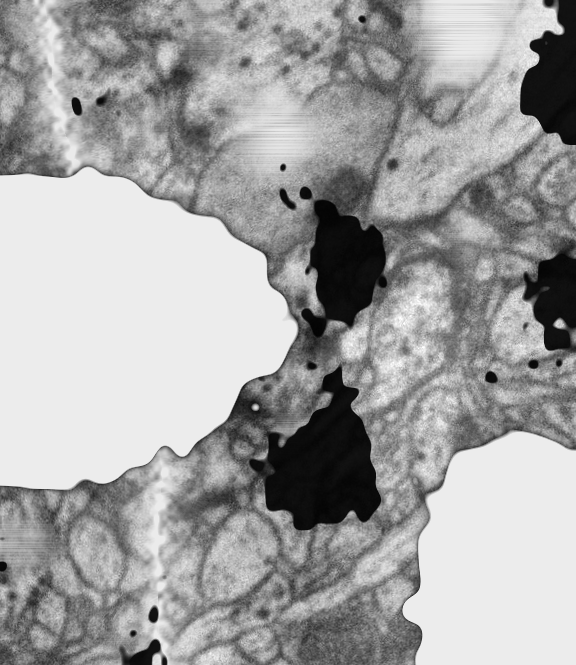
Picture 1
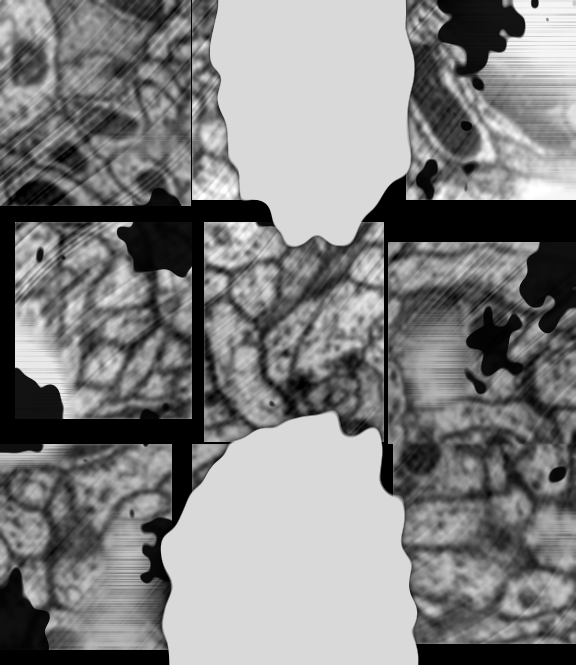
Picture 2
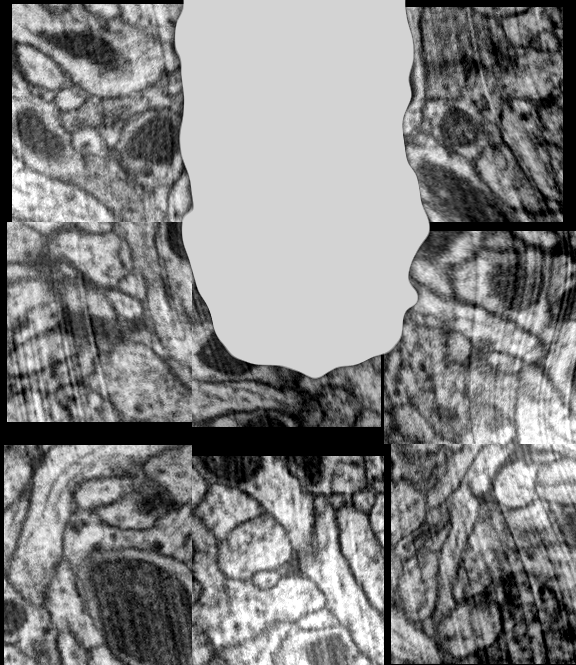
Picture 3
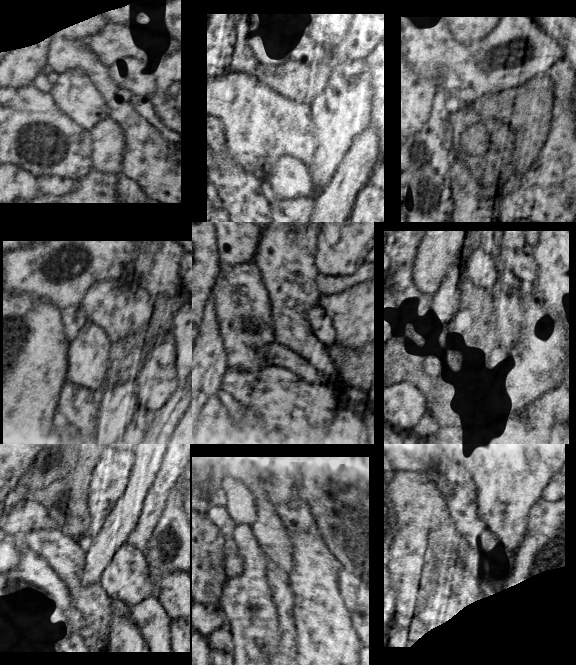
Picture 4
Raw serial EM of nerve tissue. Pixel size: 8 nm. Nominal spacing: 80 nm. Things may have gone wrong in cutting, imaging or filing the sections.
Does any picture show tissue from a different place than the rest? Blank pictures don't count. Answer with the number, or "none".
1

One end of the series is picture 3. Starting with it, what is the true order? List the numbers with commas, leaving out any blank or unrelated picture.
3, 2, 4

